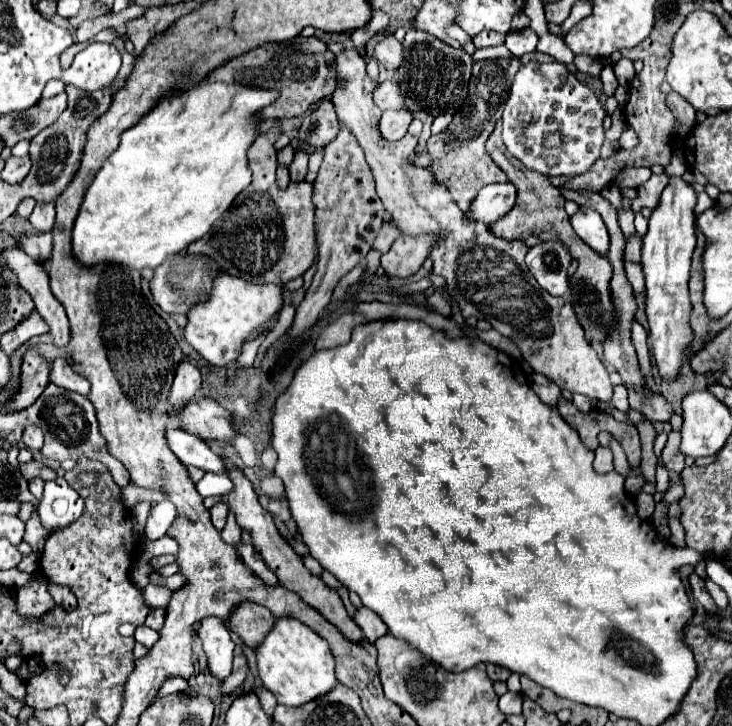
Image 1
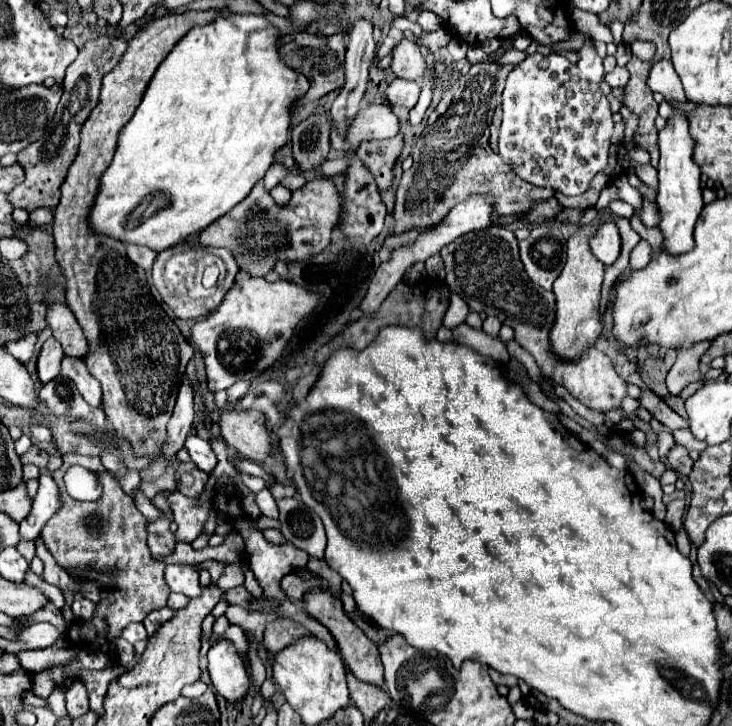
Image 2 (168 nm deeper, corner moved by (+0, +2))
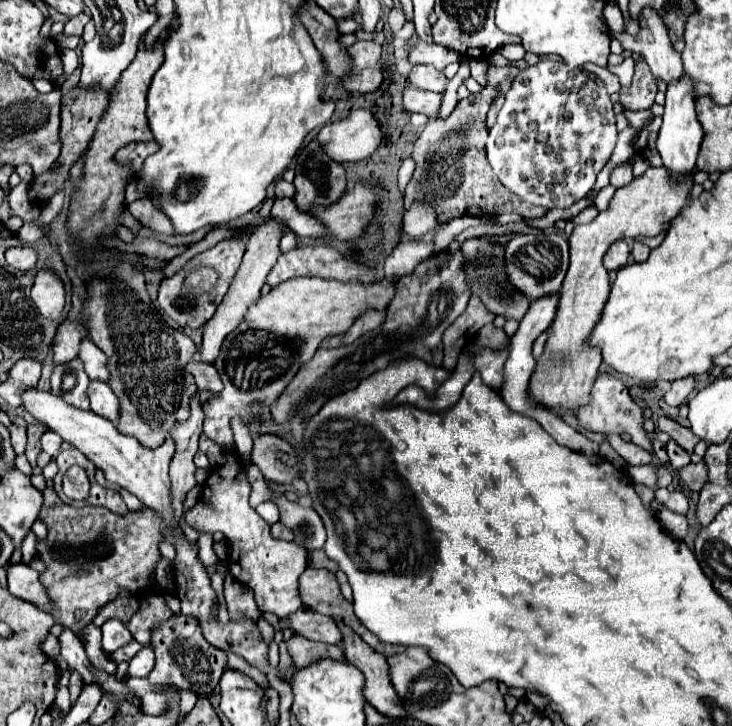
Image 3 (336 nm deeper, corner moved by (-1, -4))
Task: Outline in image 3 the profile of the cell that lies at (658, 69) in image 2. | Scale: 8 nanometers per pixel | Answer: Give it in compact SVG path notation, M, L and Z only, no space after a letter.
M645 9L639 27L641 31L635 37L629 33L613 33L613 37L621 41L623 49L641 53L657 81L665 81L667 85L679 81L683 75L681 55L671 49L669 35L665 25L661 25L661 19L651 13L651 9Z

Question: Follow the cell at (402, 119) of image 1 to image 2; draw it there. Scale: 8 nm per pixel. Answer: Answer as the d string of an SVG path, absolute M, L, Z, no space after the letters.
M368 103L366 107L362 107L356 113L356 119L352 121L352 125L346 129L346 133L336 131L332 117L328 117L328 121L332 123L330 145L332 149L342 153L354 151L356 147L360 147L362 141L390 139L400 129L398 117L392 113L392 109L388 105L378 105L378 103Z

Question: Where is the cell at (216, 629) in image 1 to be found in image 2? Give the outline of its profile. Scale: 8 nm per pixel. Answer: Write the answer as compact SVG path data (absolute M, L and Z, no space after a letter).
M226 639L218 641L208 651L208 671L214 689L226 701L242 701L250 689L250 679L244 667L244 661L236 653L234 645Z

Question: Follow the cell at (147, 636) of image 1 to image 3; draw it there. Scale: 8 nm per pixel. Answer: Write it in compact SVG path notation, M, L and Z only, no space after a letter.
M107 619L101 631L103 631L103 651L107 655L133 641L133 635L129 633L129 629L123 625L121 619Z

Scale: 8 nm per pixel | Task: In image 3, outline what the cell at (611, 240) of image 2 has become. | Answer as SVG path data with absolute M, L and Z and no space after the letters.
M615 241L603 257L603 265L607 271L621 269L629 259L629 245L625 241Z

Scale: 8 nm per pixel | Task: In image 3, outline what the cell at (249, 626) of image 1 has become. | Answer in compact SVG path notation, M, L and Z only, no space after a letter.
M293 635L285 643L287 643L287 649L289 649L289 655L293 657L293 665L297 665L297 667L305 667L309 661L323 659L323 657L343 661L343 651L341 651L339 645L309 641L309 639L301 637L301 635Z

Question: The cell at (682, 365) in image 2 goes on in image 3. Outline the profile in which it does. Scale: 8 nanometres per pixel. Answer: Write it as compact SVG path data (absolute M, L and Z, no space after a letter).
M683 377L683 379L671 381L671 387L665 395L665 403L671 407L677 407L683 399L687 399L687 395L693 391L693 387L695 387L695 377Z

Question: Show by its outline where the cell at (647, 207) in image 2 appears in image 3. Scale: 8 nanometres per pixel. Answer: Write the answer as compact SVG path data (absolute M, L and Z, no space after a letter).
M649 167L641 177L633 179L631 185L621 187L609 207L597 215L595 221L587 225L577 225L569 237L571 247L571 263L565 275L565 281L559 291L557 315L549 325L549 339L545 343L545 351L537 361L535 373L531 377L529 393L531 397L551 407L555 413L575 411L579 405L585 405L589 399L589 389L597 377L601 365L601 349L589 345L591 333L599 323L603 307L609 299L609 273L603 267L603 255L611 243L625 239L631 235L659 235L663 227L681 213L681 209L689 203L689 191L693 187L693 179L671 183L669 175L663 167Z

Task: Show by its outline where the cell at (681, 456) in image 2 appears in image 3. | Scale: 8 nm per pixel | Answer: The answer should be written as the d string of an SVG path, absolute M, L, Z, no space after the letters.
M689 463L685 467L679 469L679 477L681 481L691 489L691 491L699 491L707 479L707 469L705 463Z

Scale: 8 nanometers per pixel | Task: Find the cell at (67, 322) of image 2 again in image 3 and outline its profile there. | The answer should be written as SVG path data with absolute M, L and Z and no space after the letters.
M85 337L85 341L81 341L81 345L79 345L79 359L81 359L89 379L107 381L107 377L109 377L107 357L101 353L101 349L97 349L93 345L93 341L89 341L89 337Z

